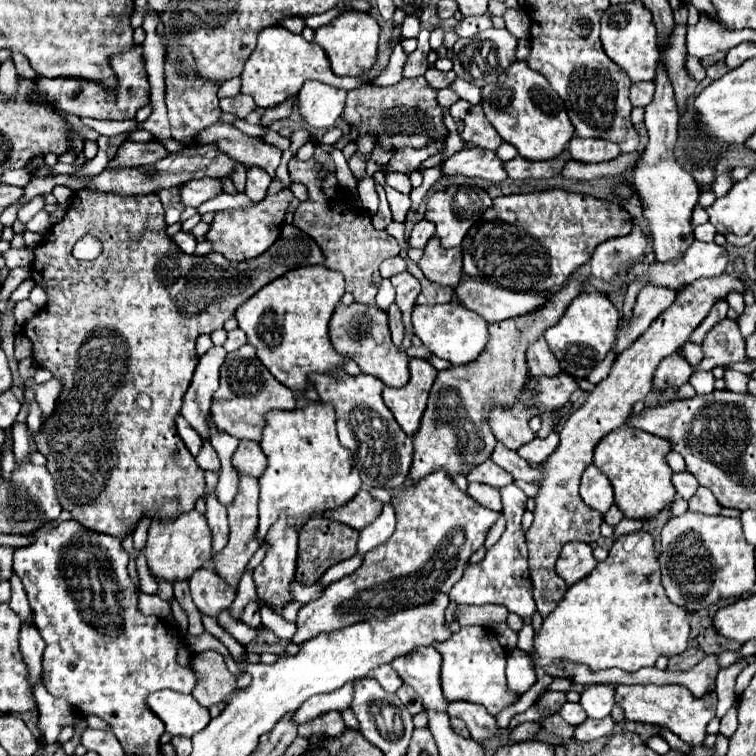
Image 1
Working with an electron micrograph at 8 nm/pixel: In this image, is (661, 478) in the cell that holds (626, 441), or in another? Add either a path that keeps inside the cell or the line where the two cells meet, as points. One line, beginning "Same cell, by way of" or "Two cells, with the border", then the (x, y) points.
Same cell, by way of (649, 454)

